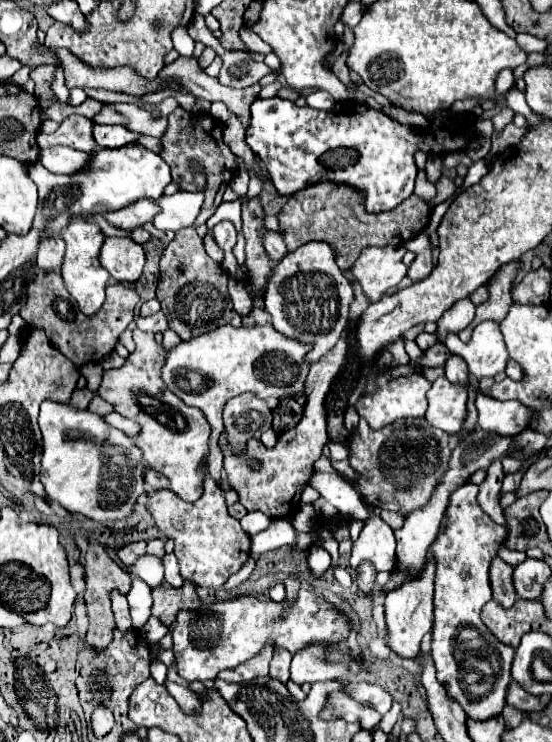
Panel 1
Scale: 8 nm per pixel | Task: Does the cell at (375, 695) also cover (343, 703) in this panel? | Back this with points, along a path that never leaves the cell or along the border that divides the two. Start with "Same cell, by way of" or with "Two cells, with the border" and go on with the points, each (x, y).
Two cells, with the border (346, 689), (347, 694), (352, 696), (357, 702), (374, 708), (379, 714), (383, 715)

